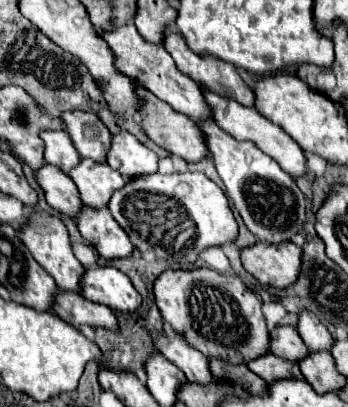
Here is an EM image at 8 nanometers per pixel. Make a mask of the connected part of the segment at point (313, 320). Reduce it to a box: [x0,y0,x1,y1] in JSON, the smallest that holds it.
[296,310,332,352]

